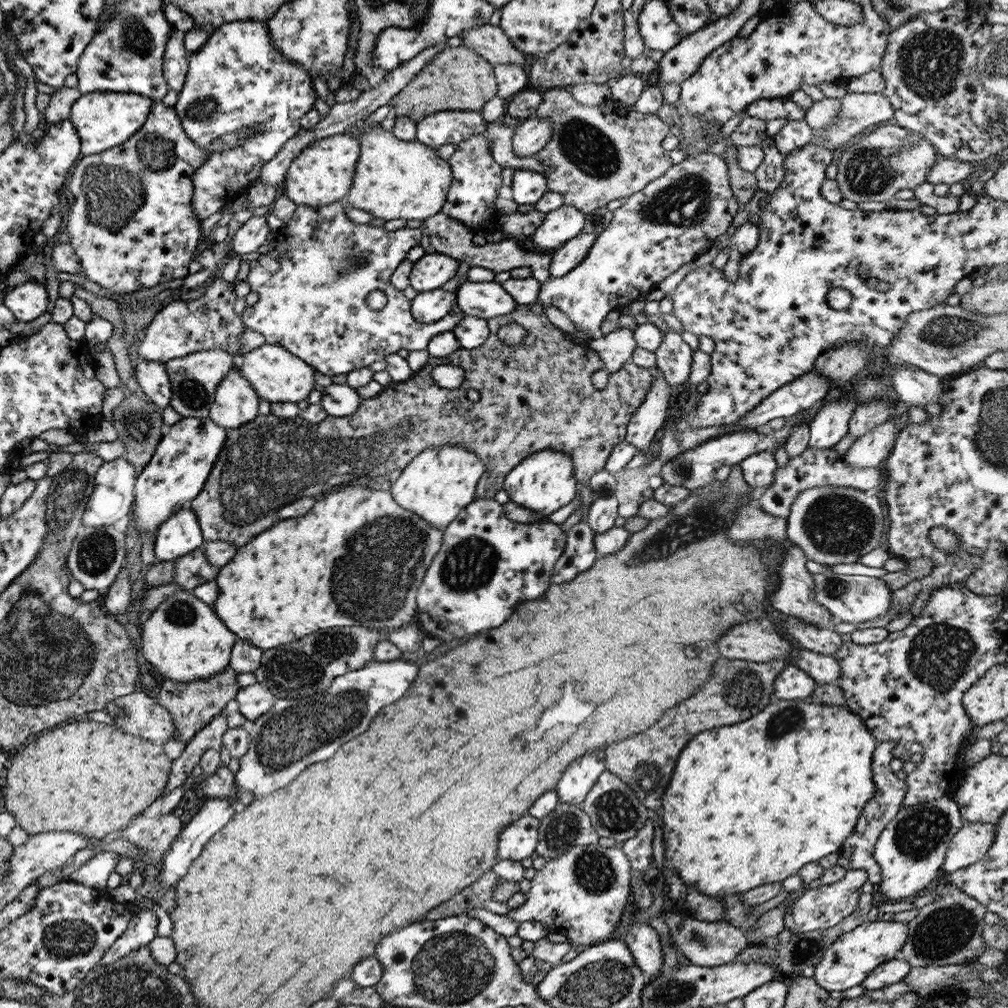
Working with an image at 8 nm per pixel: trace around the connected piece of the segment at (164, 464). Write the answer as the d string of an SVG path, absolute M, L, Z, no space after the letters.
M182 417L166 428L150 462L137 475L134 485L134 524L140 538L157 531L167 518L198 496L223 449L226 437L227 430L210 417Z

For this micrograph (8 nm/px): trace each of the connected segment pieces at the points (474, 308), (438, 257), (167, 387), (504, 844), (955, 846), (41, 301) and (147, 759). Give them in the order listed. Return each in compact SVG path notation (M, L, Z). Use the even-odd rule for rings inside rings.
M464 282L455 291L457 308L465 316L489 319L510 314L517 302L504 290L504 287L492 282Z
M424 254L413 263L410 286L418 293L440 289L458 273L460 263L445 254Z
M138 358L134 362L134 368L134 378L142 387L145 396L161 410L170 406L173 394L165 363Z
M530 814L511 822L499 836L498 858L521 861L534 854L539 841L540 819Z
M965 822L954 834L945 852L945 861L941 866L942 875L956 872L984 860L997 833L992 823Z
M30 281L13 287L4 297L3 304L12 311L17 320L30 322L46 312L50 300L46 286Z
M76 720L76 724L60 724L60 728L50 730L30 742L20 750L6 772L4 808L14 816L16 825L29 835L42 832L73 832L89 840L110 836L122 828L142 810L146 810L164 790L173 760L166 755L164 746L124 734L114 724L102 724L91 720Z

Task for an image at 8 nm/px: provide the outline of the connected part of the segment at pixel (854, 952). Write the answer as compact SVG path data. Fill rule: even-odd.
M868 921L854 930L841 934L825 950L822 960L814 969L814 980L818 986L828 991L836 992L848 990L858 986L877 966L895 958L895 954L907 941L909 926L907 922L896 921Z

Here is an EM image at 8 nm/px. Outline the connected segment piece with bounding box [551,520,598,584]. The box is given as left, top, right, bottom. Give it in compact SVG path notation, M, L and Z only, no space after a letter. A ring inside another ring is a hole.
M581 520L567 532L566 544L555 562L551 582L568 582L579 572L588 570L598 558L593 543L594 534L588 521Z

